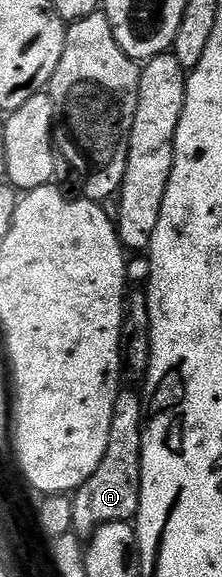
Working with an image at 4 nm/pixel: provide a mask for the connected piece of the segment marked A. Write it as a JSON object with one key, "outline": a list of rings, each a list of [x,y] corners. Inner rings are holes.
{"outline":[[[118,390],[111,417],[111,437],[107,453],[92,477],[77,488],[73,500],[73,531],[89,537],[105,523],[129,523],[136,520],[141,504],[141,432],[147,411],[140,394]]]}

